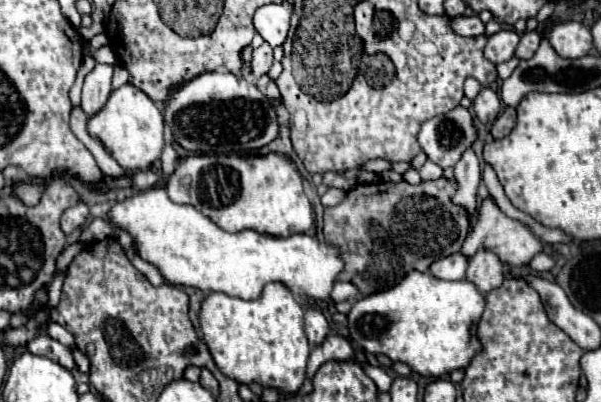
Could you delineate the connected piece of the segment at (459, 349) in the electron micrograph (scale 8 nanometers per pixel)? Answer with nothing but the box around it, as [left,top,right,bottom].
[348,272,486,378]

